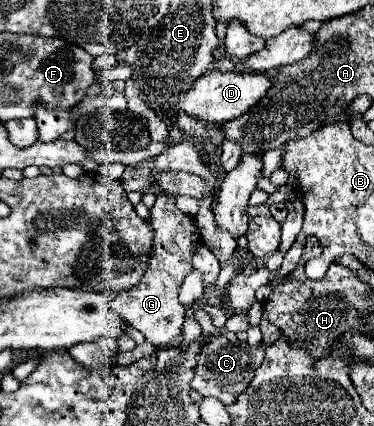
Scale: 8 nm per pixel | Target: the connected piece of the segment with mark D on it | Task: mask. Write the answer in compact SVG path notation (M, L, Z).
M209 70L195 82L195 86L183 98L179 98L179 102L173 110L177 110L177 112L183 110L189 116L197 116L197 118L217 122L217 124L229 122L229 120L245 114L249 108L253 108L253 104L257 100L261 100L261 96L265 96L265 92L269 92L269 84L271 84L271 80L261 72Z

